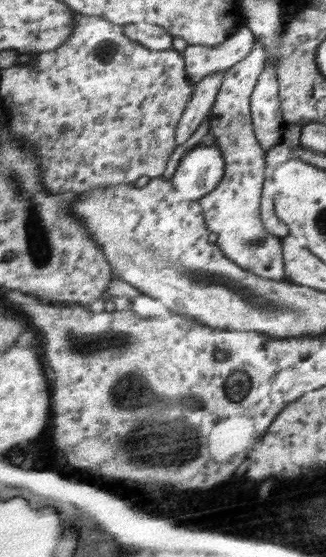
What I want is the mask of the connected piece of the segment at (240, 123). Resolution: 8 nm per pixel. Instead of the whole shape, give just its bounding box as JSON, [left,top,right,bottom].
[200,43,287,282]

